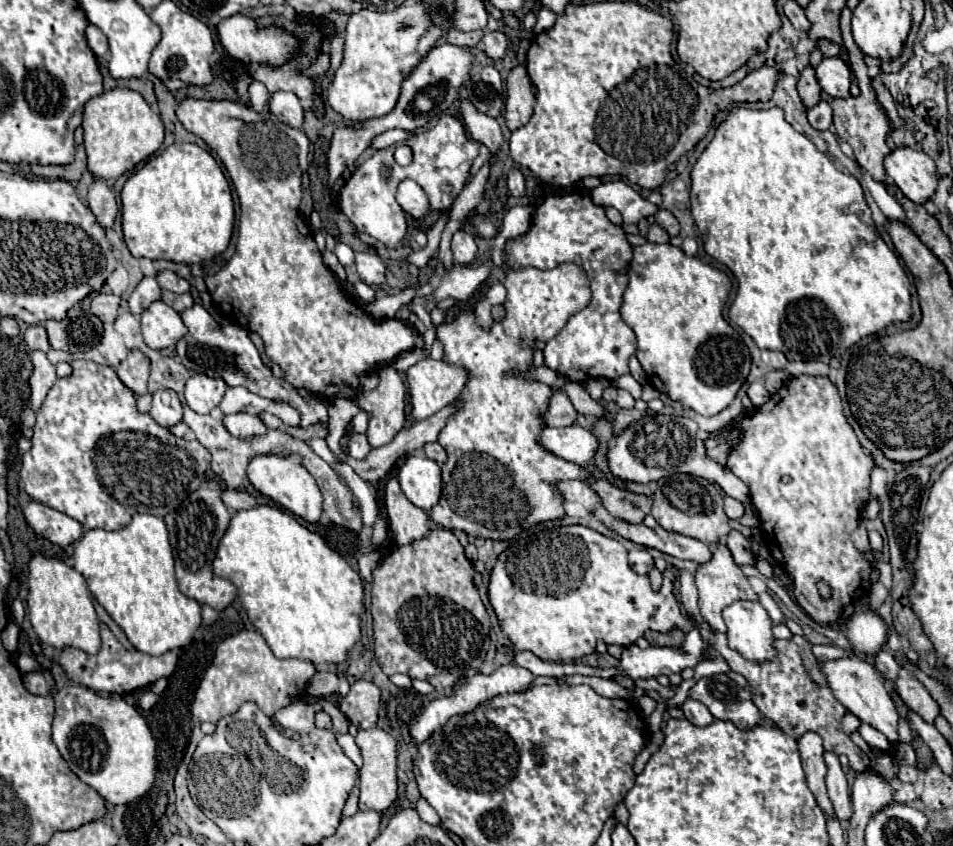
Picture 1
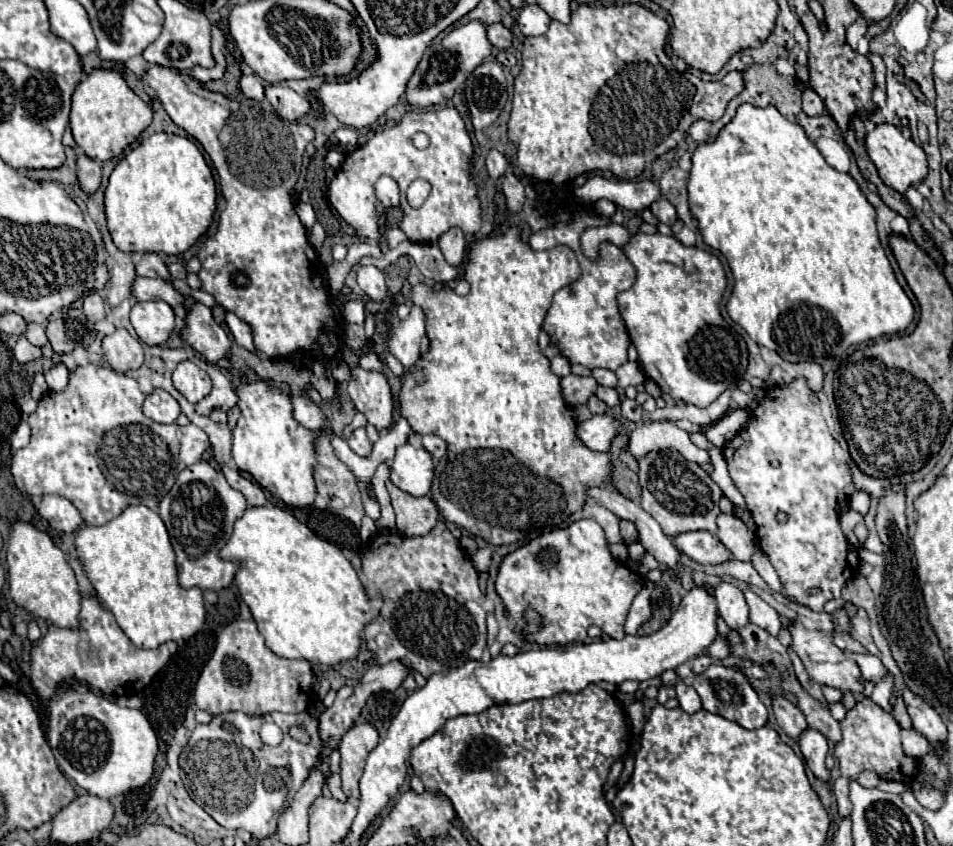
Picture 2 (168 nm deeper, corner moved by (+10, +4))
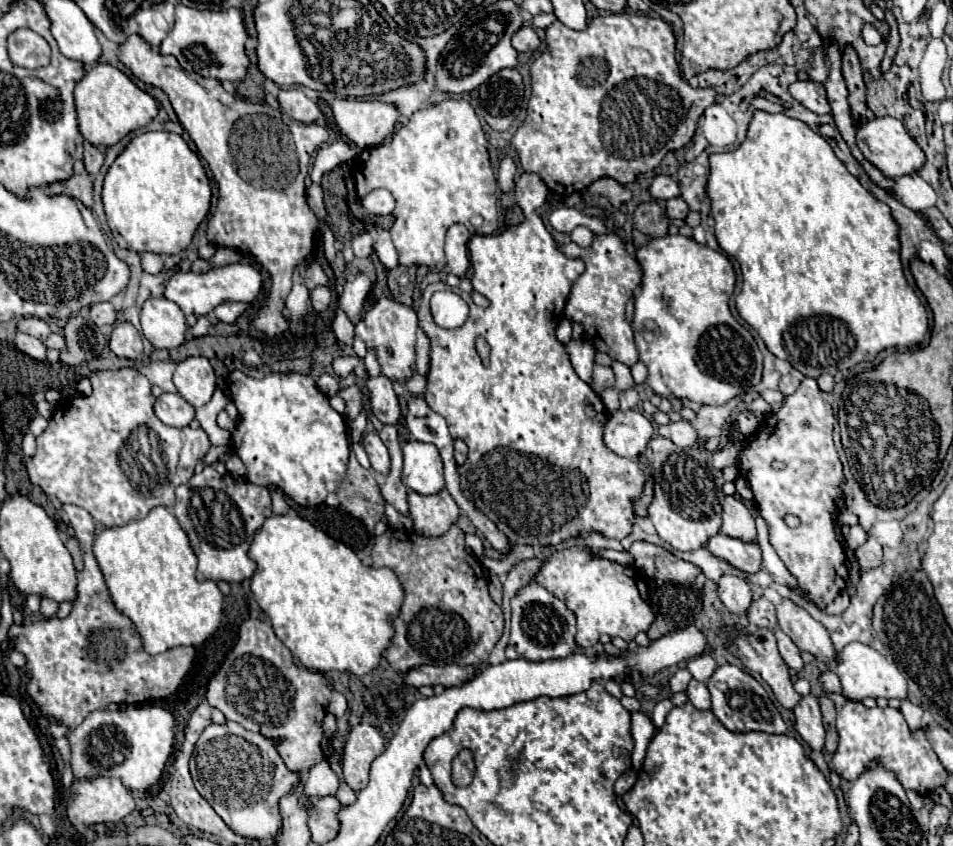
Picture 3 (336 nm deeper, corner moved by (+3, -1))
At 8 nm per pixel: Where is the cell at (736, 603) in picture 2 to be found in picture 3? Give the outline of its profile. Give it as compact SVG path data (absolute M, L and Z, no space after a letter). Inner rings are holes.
M724 575L718 583L718 591L720 591L720 601L732 615L744 615L748 611L752 603L752 593L746 579Z

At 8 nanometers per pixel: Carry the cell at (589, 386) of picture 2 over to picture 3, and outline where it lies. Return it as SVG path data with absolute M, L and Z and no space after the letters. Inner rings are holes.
M594 365L590 387L594 389L596 395L606 391L608 387L614 387L614 371L608 369L608 367L602 367L602 365Z

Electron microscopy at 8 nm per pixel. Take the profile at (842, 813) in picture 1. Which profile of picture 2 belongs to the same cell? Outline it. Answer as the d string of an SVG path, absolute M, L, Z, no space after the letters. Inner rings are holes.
M805 728L803 734L799 734L799 748L805 756L805 762L813 770L813 774L821 780L829 780L829 770L825 768L825 756L829 752L829 742L819 734L819 730Z

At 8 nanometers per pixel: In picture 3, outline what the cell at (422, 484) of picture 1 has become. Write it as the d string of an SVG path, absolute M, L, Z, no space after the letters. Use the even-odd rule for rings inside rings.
M408 441L404 445L402 483L420 495L434 495L444 489L442 459L438 449L430 443Z

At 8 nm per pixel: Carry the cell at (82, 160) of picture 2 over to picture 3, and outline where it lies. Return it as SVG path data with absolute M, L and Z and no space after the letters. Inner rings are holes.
M84 143L84 159L82 161L84 161L88 173L98 173L102 163L104 163L104 153L98 147Z

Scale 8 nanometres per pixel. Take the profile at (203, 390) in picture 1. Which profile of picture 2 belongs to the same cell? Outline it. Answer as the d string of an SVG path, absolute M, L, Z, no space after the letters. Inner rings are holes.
M185 360L173 372L173 386L191 402L201 402L211 392L211 378L203 368Z

